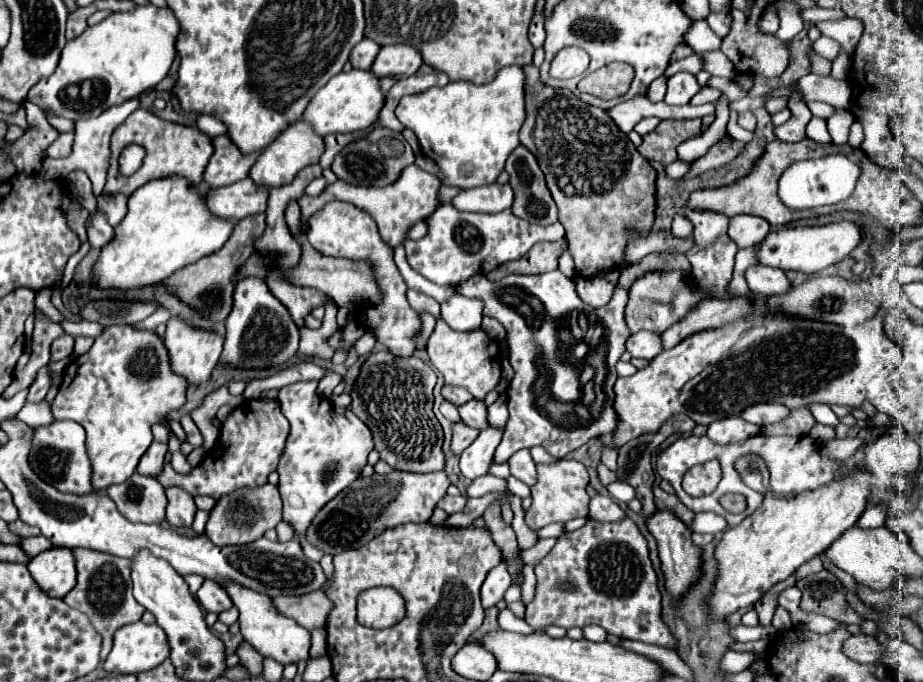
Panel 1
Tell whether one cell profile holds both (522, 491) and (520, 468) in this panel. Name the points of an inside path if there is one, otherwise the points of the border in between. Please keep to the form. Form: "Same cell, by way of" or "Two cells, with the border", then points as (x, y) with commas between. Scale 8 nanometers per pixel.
Two cells, with the border (511, 475), (513, 477), (516, 477), (516, 479), (518, 479), (519, 481), (526, 483), (526, 485), (530, 487)

